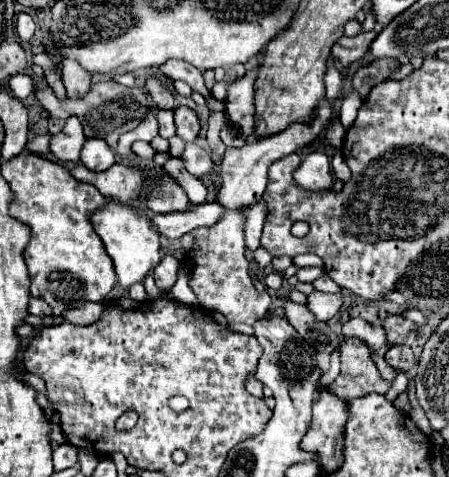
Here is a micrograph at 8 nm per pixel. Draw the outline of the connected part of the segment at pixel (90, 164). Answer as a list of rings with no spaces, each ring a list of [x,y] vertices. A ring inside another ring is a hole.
[[[91,138],[81,150],[81,164],[93,172],[103,172],[115,164],[115,154],[101,138]]]

